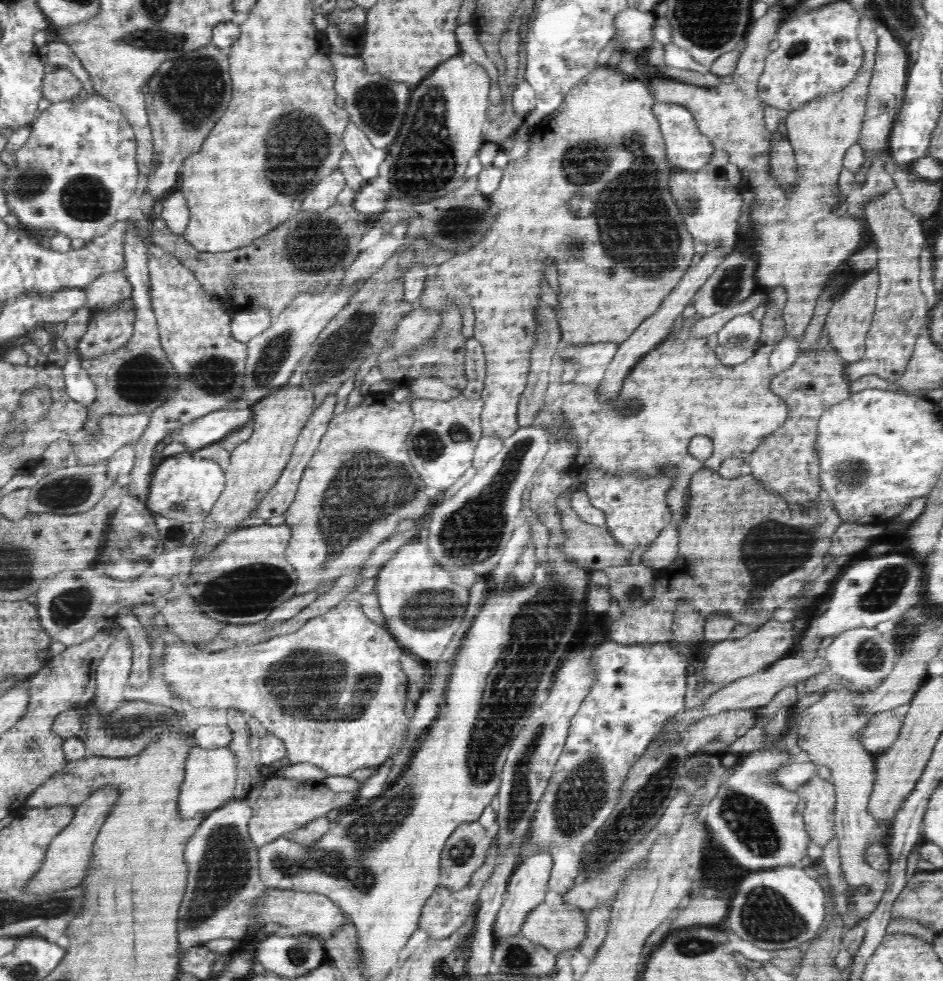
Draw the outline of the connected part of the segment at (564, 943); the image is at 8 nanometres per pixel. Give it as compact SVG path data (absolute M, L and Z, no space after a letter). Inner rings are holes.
M542 903L530 911L520 933L556 953L578 949L586 938L587 918L578 907Z

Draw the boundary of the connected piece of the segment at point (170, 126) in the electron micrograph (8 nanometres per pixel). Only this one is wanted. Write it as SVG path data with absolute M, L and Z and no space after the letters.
M208 44L197 48L193 52L182 57L174 57L166 60L158 68L154 78L148 82L149 90L158 92L158 94L145 95L145 105L153 138L153 168L147 175L147 190L150 195L156 199L165 199L174 190L177 190L179 176L184 161L191 154L198 152L214 124L220 120L220 116L226 112L226 106L230 104L232 98L232 82L228 74L228 58L216 45Z

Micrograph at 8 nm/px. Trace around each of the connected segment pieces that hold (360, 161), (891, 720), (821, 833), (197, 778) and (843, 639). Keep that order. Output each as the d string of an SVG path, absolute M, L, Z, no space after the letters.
M351 121L344 130L342 142L344 142L345 150L355 160L356 168L365 181L372 180L380 174L380 164L384 162L386 154L389 153L388 150L372 146L367 135Z
M893 710L879 712L859 734L861 744L868 752L879 754L896 740L902 725L903 719L898 719Z
M811 778L797 790L802 804L803 823L812 843L824 847L834 838L835 788L830 780Z
M194 746L190 750L190 756L186 760L186 778L180 788L178 798L178 812L180 820L190 820L196 814L205 814L228 804L235 798L234 788L237 779L237 760L234 753L228 747L220 747L214 750L202 750Z
M858 627L845 630L832 638L831 644L823 651L824 658L830 665L831 672L841 680L853 683L856 686L876 686L883 683L891 674L899 659L900 644L890 644L876 627Z

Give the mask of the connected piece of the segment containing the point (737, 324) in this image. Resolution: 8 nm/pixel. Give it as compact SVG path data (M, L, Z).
M750 313L737 314L717 332L718 345L724 348L755 349L759 345L761 321Z

